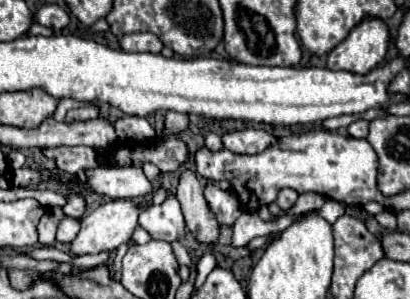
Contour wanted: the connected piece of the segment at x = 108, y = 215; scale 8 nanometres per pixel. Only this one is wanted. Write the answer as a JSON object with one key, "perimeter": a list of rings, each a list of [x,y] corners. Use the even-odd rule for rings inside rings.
{"perimeter":[[[109,201],[81,219],[81,231],[69,243],[71,255],[115,251],[131,239],[141,207],[133,201]]]}

